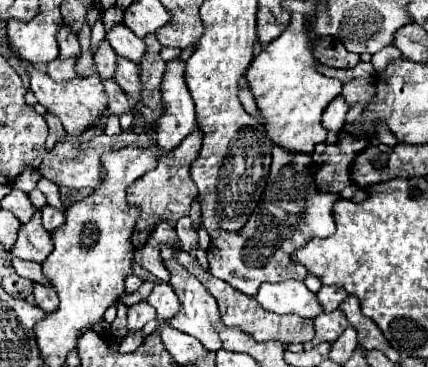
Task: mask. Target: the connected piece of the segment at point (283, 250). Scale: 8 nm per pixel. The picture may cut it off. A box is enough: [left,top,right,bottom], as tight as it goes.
[207,146,337,298]

